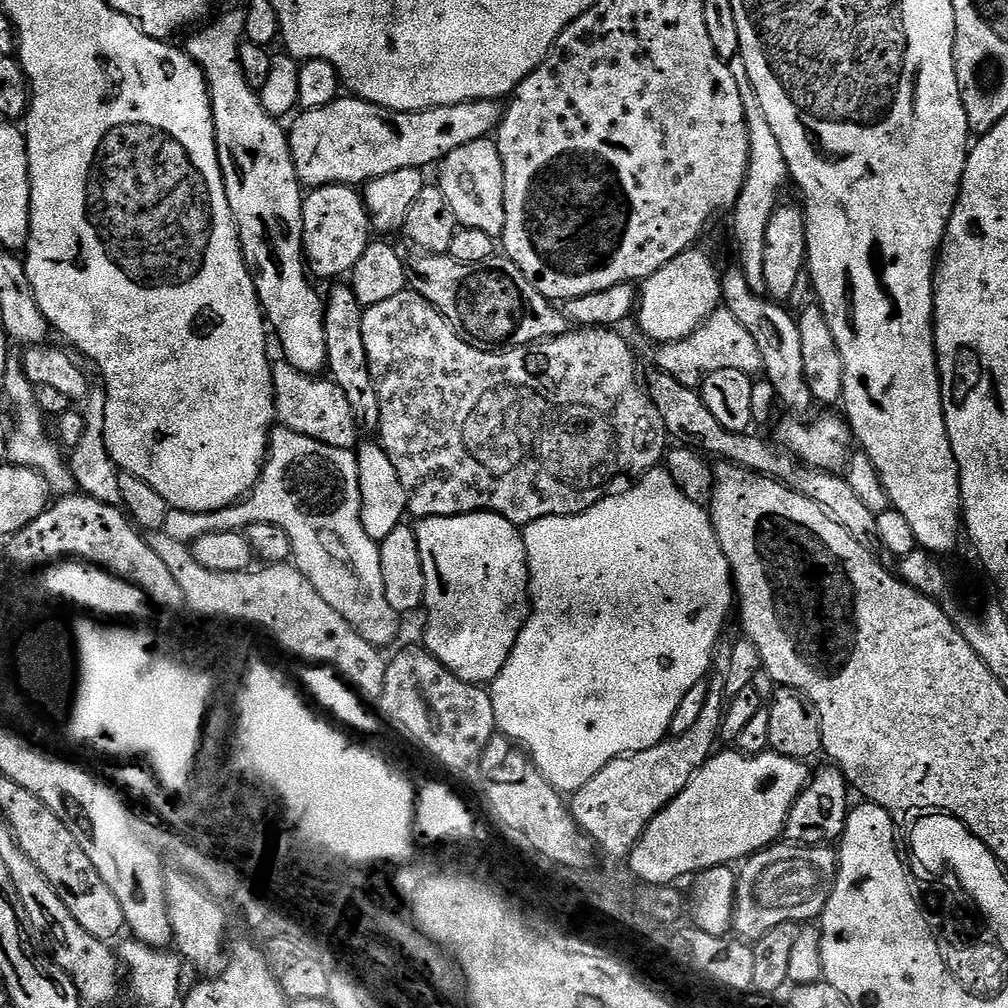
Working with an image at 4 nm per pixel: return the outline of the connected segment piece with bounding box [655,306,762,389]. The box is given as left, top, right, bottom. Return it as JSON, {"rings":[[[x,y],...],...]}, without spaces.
{"rings":[[[723,306],[709,314],[685,340],[662,344],[655,350],[655,367],[670,374],[670,378],[682,382],[682,386],[687,388],[699,389],[704,379],[710,374],[718,374],[718,370],[742,370],[756,374],[762,369],[762,354],[758,354],[754,337]]]}

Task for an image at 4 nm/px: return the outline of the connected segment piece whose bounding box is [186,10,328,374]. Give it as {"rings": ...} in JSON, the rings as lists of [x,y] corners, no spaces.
{"rings":[[[237,10],[237,12],[228,12],[225,16],[219,16],[217,15],[211,21],[213,24],[209,28],[201,27],[196,30],[201,30],[201,32],[191,33],[193,36],[188,40],[186,51],[193,64],[197,64],[204,72],[204,81],[208,84],[208,93],[212,99],[218,162],[224,175],[226,198],[230,202],[232,217],[236,219],[244,260],[248,263],[248,272],[252,275],[252,281],[260,299],[260,307],[264,309],[264,319],[274,333],[275,339],[276,336],[280,339],[280,348],[284,351],[283,359],[300,372],[320,374],[325,371],[328,363],[326,330],[324,329],[325,301],[312,289],[313,281],[310,279],[304,259],[302,206],[305,193],[302,191],[302,185],[292,161],[292,151],[288,145],[285,125],[280,125],[283,123],[277,117],[271,116],[260,104],[257,89],[250,87],[248,80],[242,74],[240,45],[245,39],[244,13]]]}

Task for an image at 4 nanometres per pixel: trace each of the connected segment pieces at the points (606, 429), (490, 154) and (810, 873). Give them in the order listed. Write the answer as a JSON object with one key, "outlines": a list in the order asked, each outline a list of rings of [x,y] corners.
{"outlines":[[[[405,290],[402,294],[394,294],[394,298],[388,299],[387,302],[378,302],[378,306],[370,306],[364,309],[364,317],[362,318],[362,343],[366,346],[366,358],[370,366],[374,390],[378,390],[378,406],[380,407],[378,443],[381,448],[386,450],[386,454],[390,458],[394,470],[398,470],[398,478],[404,487],[404,496],[406,497],[406,501],[408,500],[408,508],[413,512],[413,517],[425,520],[431,516],[464,516],[467,512],[497,512],[499,516],[505,516],[512,524],[523,526],[534,522],[538,518],[546,518],[547,516],[573,516],[574,514],[582,514],[586,510],[593,508],[598,501],[604,499],[605,496],[609,495],[617,487],[615,484],[619,480],[626,479],[631,472],[643,474],[657,467],[665,459],[670,447],[670,437],[666,430],[666,422],[662,422],[662,414],[658,414],[658,406],[654,406],[654,402],[651,396],[649,396],[648,389],[642,383],[642,380],[640,384],[640,376],[636,373],[636,356],[632,353],[631,346],[618,333],[619,331],[611,328],[580,328],[579,330],[569,330],[563,336],[554,336],[546,340],[524,344],[521,348],[485,350],[477,348],[474,344],[467,344],[454,330],[454,326],[450,326],[450,322],[446,317],[433,304],[426,302],[426,298],[422,298],[414,291]]],[[[489,138],[479,140],[478,142],[466,142],[466,146],[458,146],[458,150],[450,150],[450,154],[445,156],[438,165],[440,171],[440,180],[438,187],[442,190],[442,194],[446,194],[446,202],[450,202],[450,210],[454,210],[454,218],[457,225],[461,228],[469,228],[470,230],[483,230],[486,234],[490,234],[494,238],[500,238],[504,235],[504,223],[506,222],[506,210],[504,209],[504,163],[498,154],[498,146],[495,139]]],[[[777,842],[747,857],[742,867],[736,877],[732,928],[737,937],[755,942],[774,926],[812,922],[820,917],[832,893],[840,861],[832,846]]]]}

